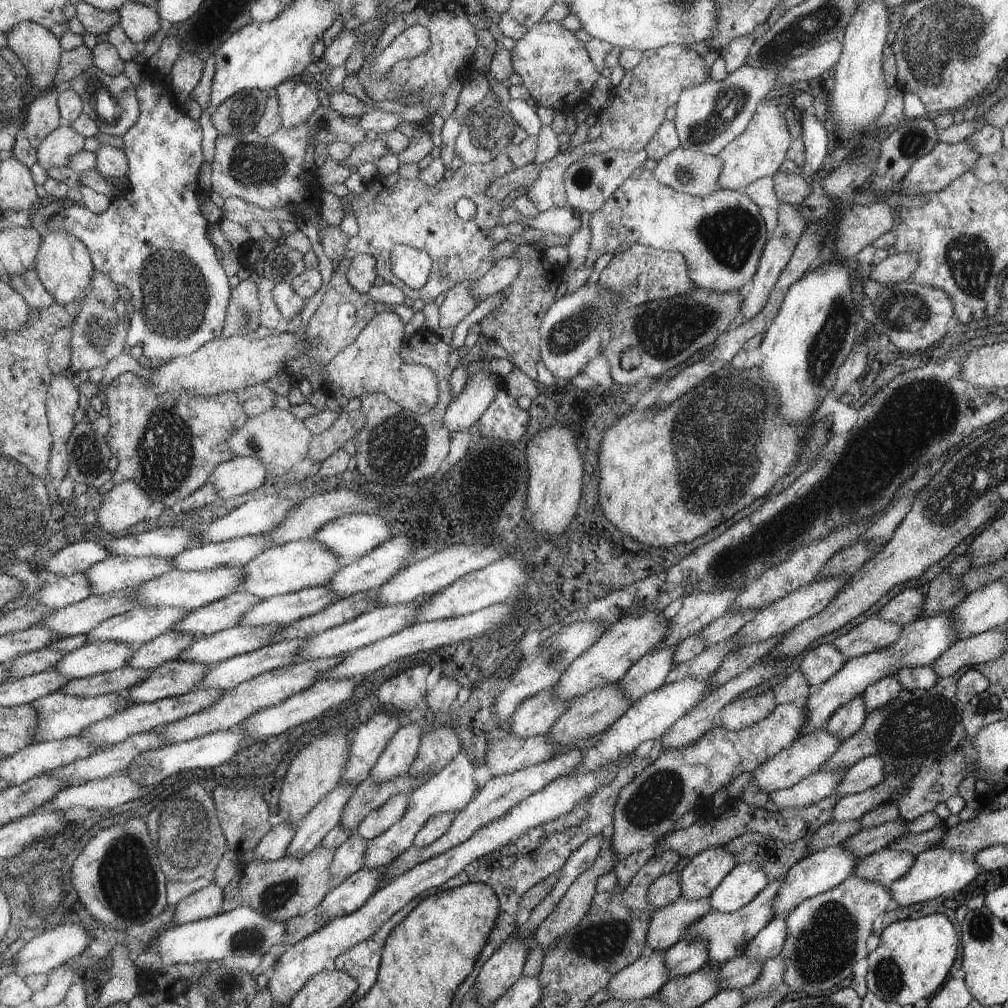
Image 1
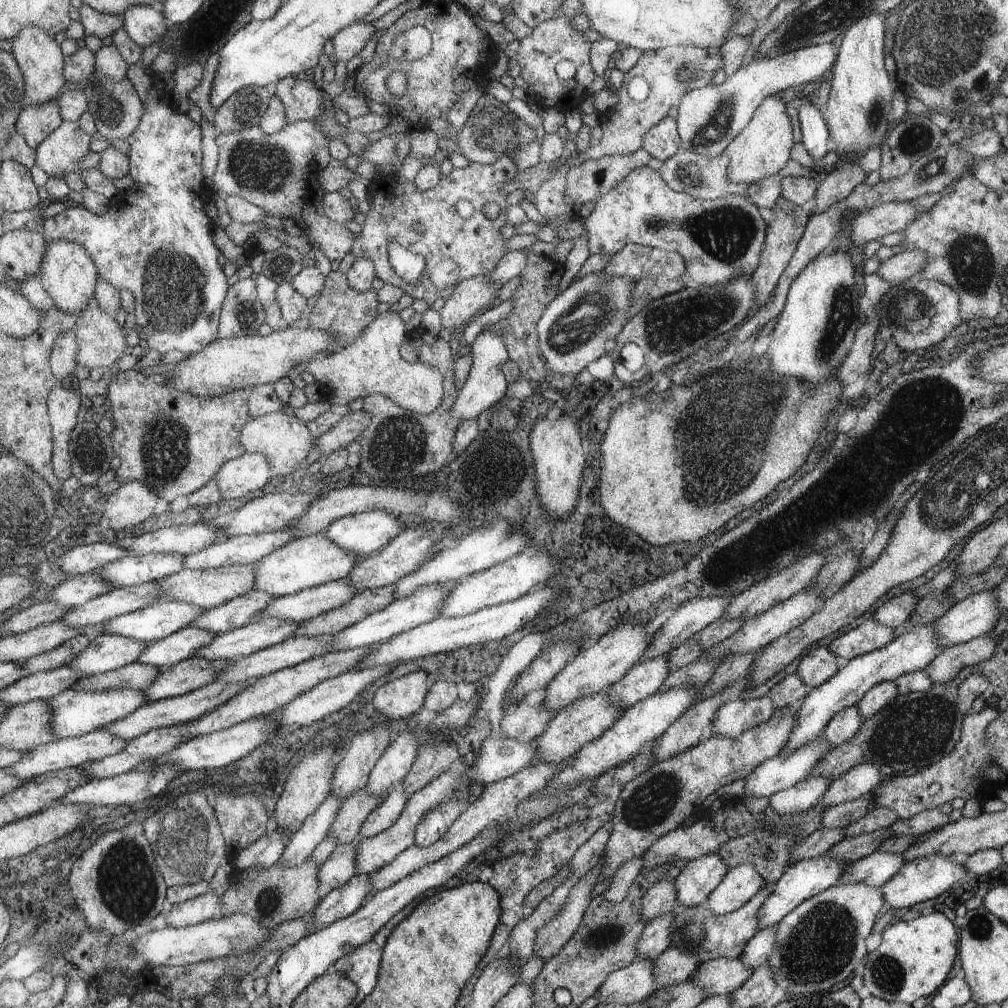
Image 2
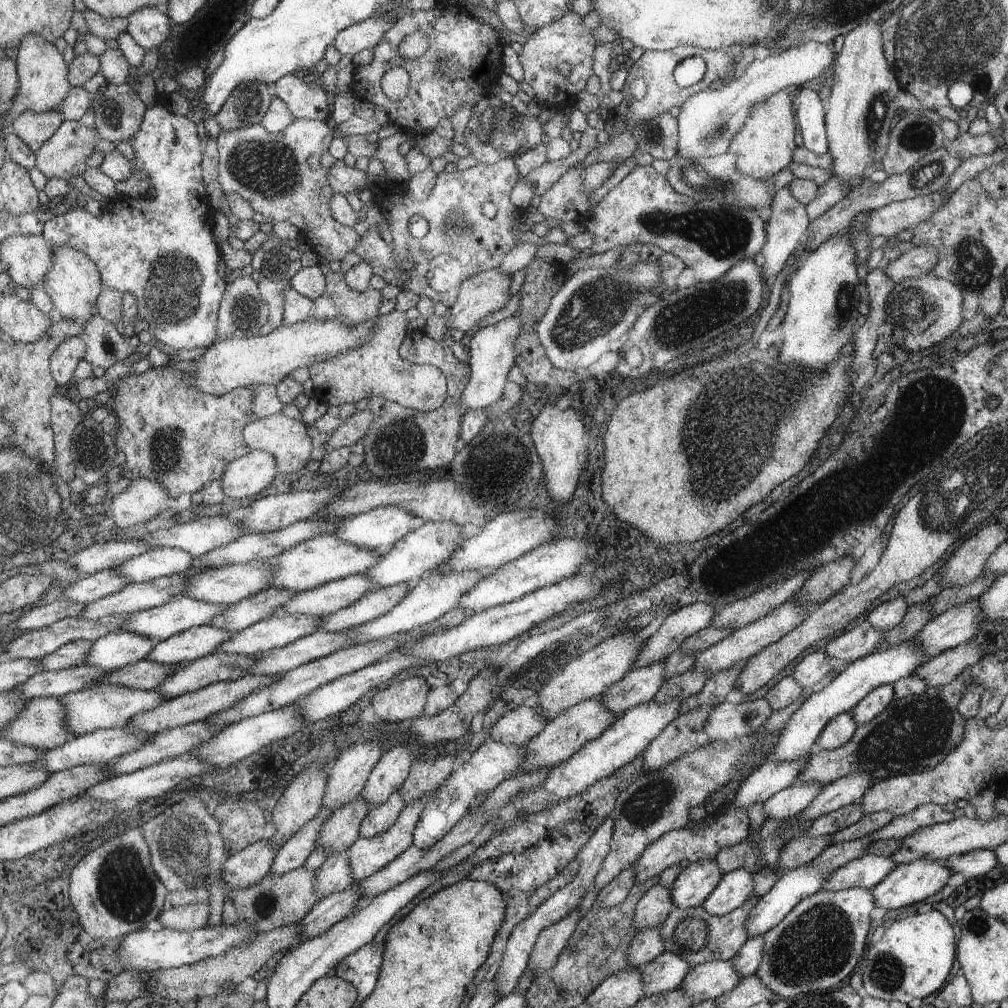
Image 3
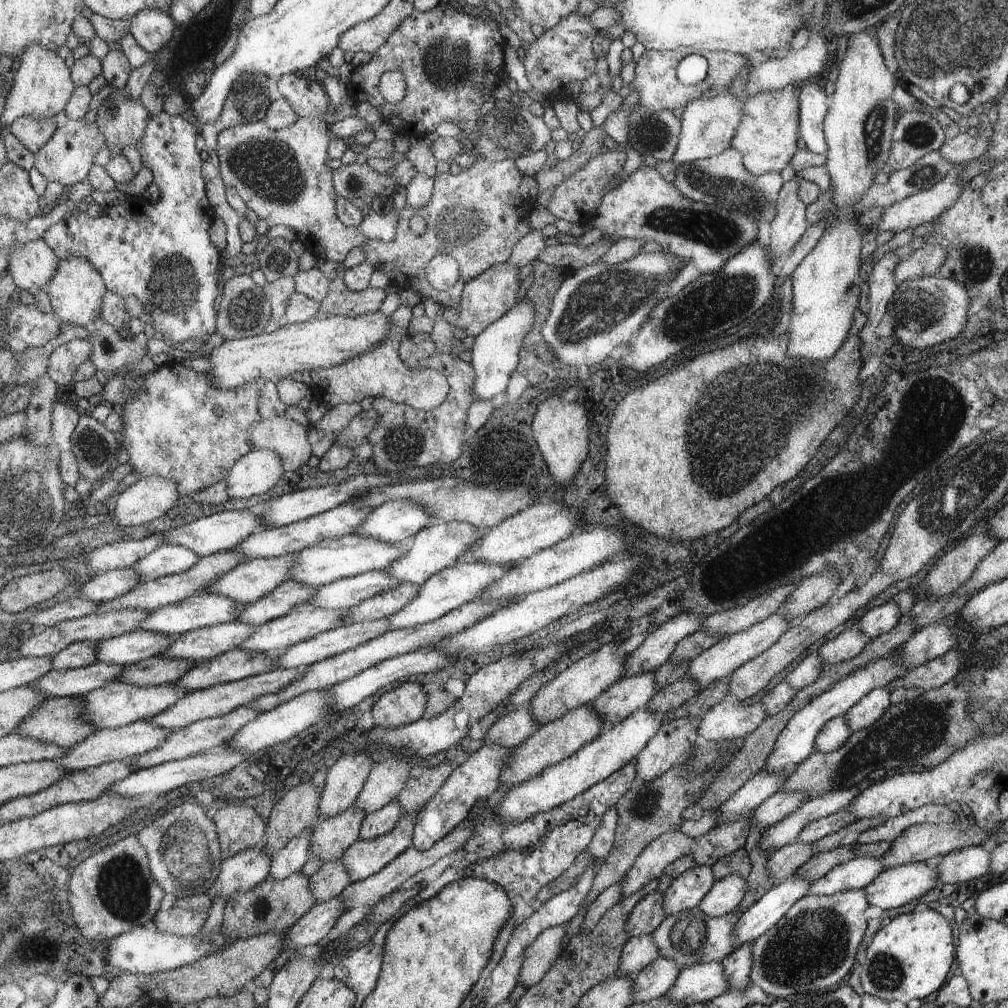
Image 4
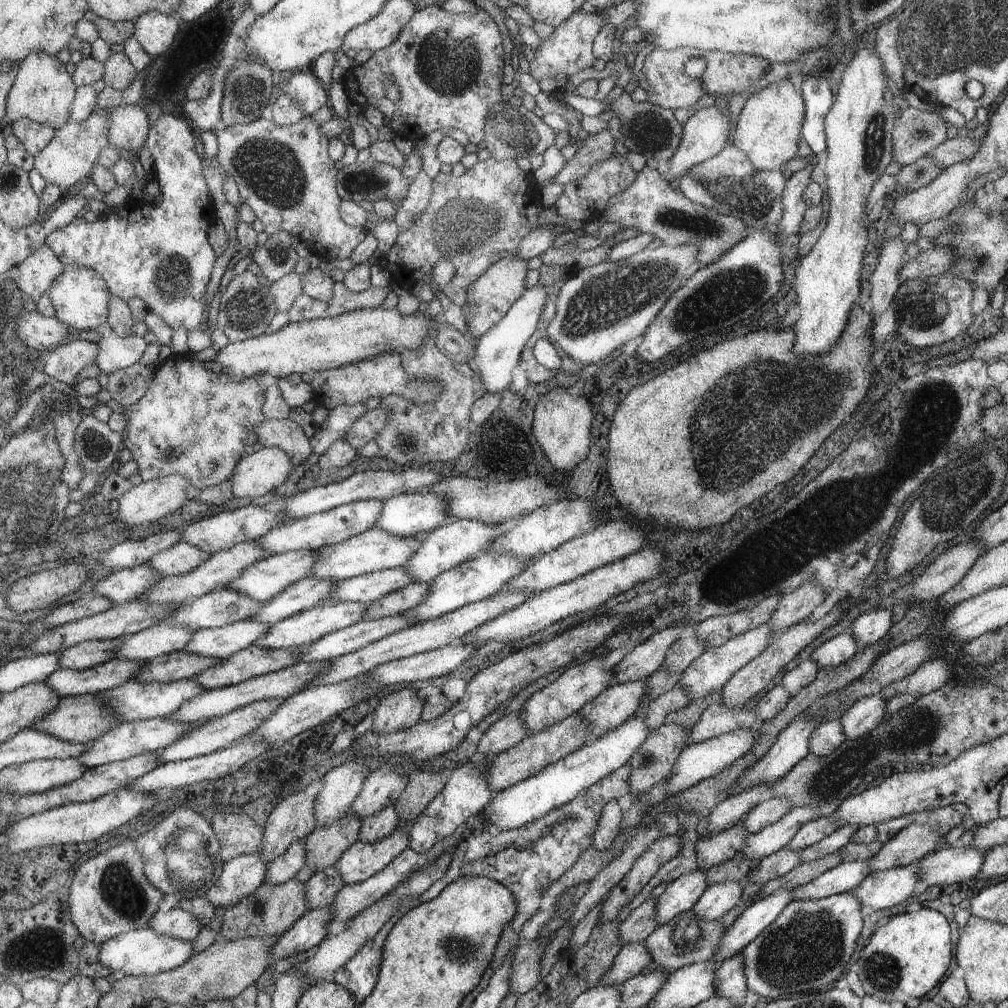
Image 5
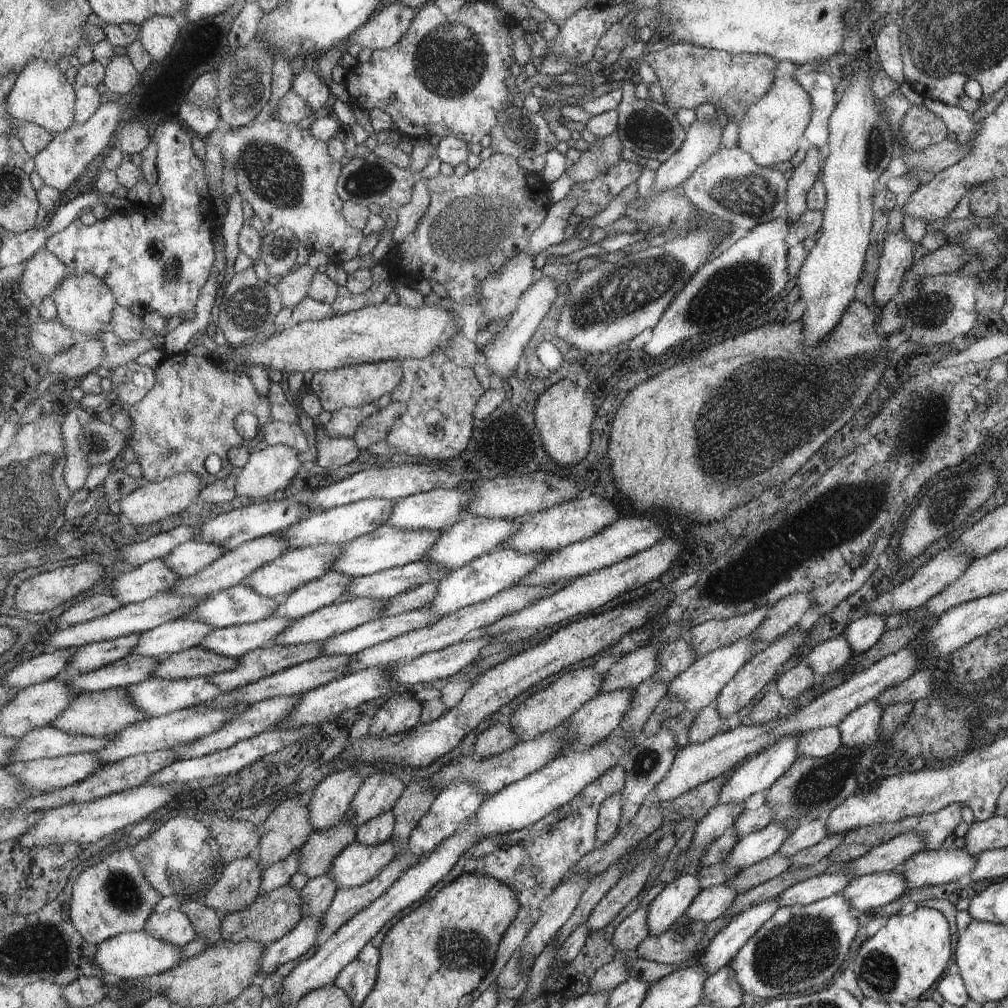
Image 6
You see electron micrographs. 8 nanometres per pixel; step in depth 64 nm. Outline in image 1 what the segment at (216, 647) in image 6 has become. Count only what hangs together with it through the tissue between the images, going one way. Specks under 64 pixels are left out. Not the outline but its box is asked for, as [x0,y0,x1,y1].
[127,631,195,671]

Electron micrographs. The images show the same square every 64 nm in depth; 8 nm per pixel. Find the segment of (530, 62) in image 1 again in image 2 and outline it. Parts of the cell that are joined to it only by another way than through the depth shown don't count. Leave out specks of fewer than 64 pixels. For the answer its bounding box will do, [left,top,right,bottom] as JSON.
[513,16,597,114]

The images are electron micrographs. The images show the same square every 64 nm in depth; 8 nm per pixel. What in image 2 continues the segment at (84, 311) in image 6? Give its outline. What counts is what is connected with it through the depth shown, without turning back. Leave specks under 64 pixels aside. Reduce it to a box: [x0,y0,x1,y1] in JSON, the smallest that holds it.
[38,240,100,316]

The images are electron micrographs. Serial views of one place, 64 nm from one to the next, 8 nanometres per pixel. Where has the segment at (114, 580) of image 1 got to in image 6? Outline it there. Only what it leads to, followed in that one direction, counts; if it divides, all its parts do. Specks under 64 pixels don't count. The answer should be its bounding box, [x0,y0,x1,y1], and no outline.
[161,539,230,577]

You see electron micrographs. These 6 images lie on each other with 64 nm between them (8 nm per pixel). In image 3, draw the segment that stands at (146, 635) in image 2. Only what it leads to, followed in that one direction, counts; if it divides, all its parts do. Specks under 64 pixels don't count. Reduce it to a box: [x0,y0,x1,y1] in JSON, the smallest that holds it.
[120,595,228,641]

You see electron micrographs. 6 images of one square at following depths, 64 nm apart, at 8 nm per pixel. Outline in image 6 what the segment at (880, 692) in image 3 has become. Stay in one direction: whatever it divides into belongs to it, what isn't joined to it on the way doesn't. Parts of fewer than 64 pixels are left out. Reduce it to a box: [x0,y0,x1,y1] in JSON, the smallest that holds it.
[837,700,882,746]

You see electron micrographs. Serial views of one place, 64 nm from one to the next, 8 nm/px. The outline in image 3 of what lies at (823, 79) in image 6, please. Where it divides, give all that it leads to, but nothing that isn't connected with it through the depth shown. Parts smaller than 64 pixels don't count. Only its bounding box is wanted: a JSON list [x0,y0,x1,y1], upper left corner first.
[795,88,828,155]

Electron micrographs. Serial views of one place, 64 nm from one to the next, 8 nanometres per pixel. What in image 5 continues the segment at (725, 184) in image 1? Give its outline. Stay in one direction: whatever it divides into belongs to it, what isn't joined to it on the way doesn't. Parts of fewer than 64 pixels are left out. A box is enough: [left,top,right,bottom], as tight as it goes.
[734,77,805,170]

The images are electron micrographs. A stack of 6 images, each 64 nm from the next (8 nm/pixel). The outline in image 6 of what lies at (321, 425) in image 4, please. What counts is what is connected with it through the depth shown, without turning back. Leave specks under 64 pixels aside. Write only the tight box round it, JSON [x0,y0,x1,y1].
[322,404,378,438]

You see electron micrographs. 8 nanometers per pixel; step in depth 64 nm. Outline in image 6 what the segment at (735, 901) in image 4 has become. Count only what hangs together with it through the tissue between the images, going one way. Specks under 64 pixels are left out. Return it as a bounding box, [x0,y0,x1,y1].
[685,885,737,923]

